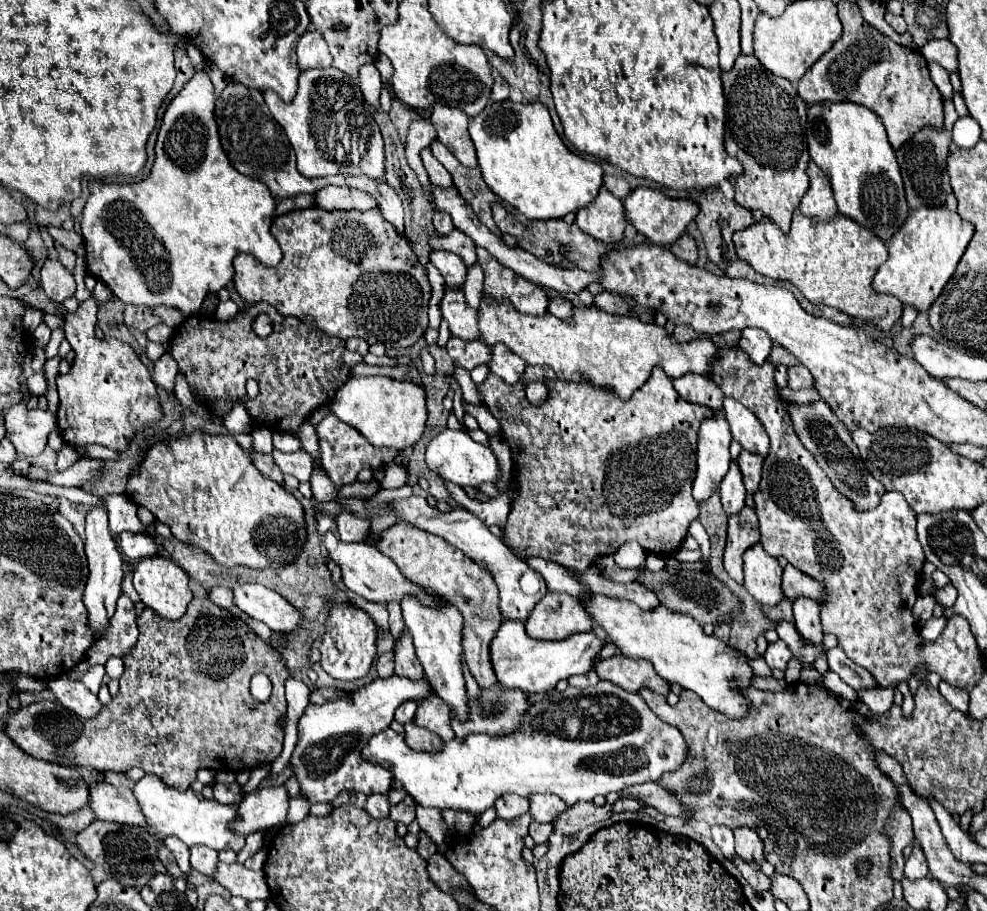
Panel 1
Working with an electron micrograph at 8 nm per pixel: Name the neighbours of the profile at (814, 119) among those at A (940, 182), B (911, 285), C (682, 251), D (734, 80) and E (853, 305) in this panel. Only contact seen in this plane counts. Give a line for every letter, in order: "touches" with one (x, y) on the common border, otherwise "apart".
A: touches (902, 180)
B: touches (900, 228)
C: apart
D: touches (805, 134)
E: touches (863, 227)

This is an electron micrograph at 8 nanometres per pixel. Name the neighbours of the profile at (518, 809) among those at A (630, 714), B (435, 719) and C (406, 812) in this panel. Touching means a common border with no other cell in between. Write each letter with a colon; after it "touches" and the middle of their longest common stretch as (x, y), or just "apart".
A: touches (509, 795)
B: apart
C: apart

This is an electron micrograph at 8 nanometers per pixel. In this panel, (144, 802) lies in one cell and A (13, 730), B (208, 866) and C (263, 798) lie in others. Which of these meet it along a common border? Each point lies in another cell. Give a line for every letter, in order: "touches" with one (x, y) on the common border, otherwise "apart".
A: touches (166, 784)
B: touches (206, 846)
C: touches (229, 825)

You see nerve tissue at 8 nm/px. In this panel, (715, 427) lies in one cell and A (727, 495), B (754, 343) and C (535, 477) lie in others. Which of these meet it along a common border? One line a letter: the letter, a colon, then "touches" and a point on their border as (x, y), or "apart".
A: touches (726, 475)
B: apart
C: touches (691, 489)

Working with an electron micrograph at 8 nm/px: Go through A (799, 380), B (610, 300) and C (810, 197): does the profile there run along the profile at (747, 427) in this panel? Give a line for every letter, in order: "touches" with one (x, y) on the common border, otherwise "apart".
A: apart
B: apart
C: apart

